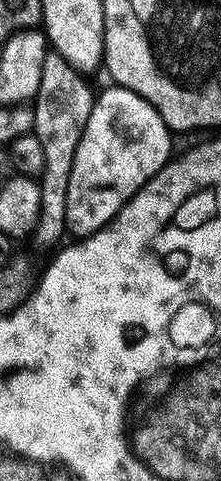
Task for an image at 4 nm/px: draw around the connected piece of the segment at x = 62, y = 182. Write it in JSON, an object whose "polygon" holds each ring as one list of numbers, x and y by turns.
{"polygon":[[47,51,44,58,44,74,40,74,40,90,32,101,32,111,34,114,34,129,32,135,40,140,41,149,44,150,44,170,40,177,42,193,40,194,40,218,38,219,38,227,36,229,36,237,42,244,54,244,61,236,67,235,66,231,66,195,68,194,68,178,72,178,72,158,76,158,76,146,80,146,80,134,84,134,84,126,88,126,88,114,92,114,92,106,94,105,95,89,90,89,90,84,83,73,78,72,71,64,64,62,64,58,60,58,60,54,56,51]]}

